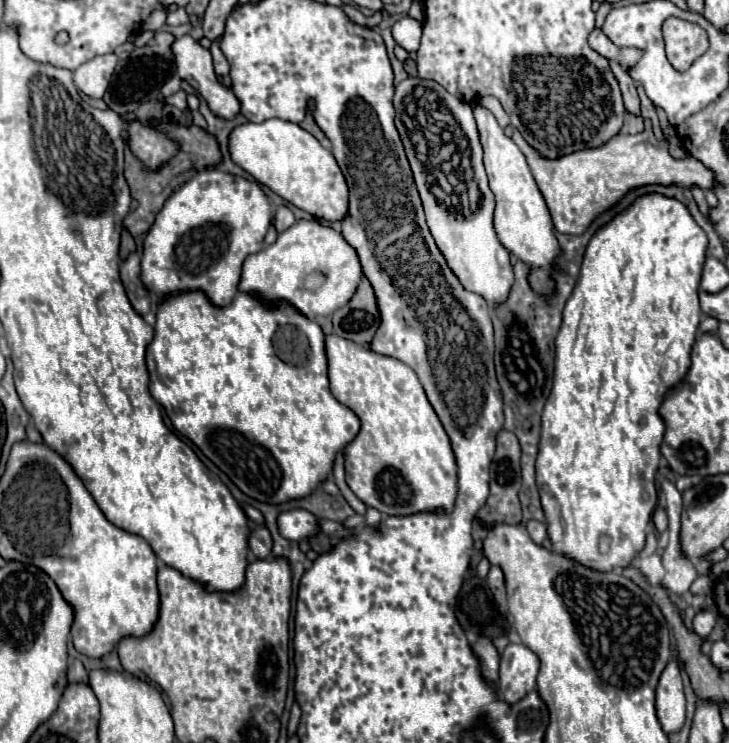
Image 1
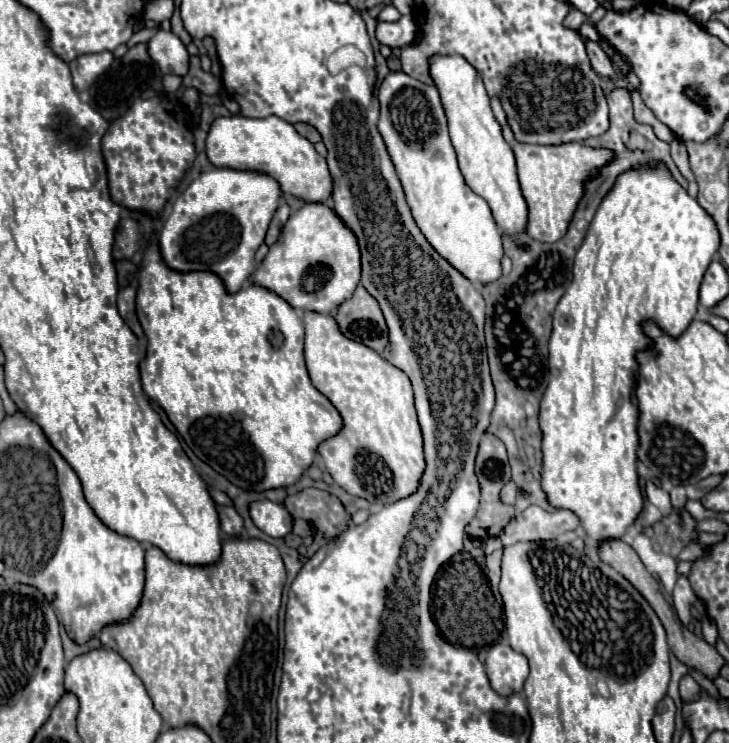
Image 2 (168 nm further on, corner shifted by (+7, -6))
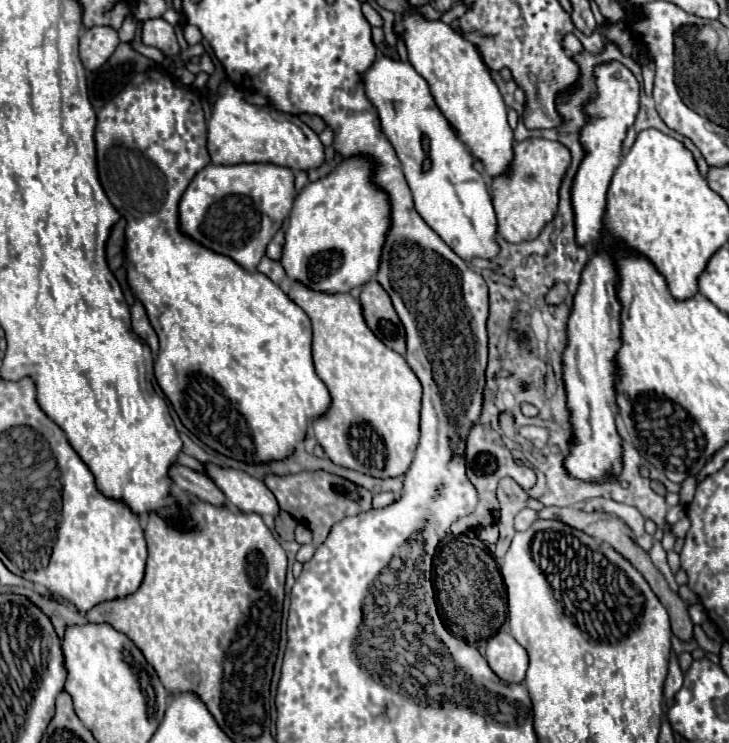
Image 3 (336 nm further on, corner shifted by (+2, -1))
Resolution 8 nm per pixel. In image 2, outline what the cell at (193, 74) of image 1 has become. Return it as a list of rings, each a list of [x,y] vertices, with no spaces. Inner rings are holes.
[[[160,29],[148,41],[148,53],[156,61],[156,65],[162,69],[162,73],[184,77],[190,69],[190,55],[184,43],[172,31]]]

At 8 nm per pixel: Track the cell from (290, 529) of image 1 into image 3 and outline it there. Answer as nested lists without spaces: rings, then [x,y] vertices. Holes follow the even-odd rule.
[[[203,464],[205,474],[217,484],[217,488],[225,494],[227,502],[237,506],[241,512],[257,512],[261,516],[277,516],[279,504],[275,496],[265,488],[259,478],[249,476],[243,470],[221,468],[217,464]]]

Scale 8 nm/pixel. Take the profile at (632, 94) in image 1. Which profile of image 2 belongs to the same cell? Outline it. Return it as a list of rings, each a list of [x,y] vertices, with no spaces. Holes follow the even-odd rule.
[[[588,41],[588,57],[590,57],[590,63],[594,67],[594,71],[600,75],[600,77],[606,77],[610,81],[618,81],[618,73],[616,69],[612,67],[612,61],[610,57],[602,51],[602,47],[598,43],[592,43]]]

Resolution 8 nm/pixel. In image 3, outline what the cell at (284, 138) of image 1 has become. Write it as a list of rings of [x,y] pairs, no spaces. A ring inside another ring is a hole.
[[[221,82],[219,96],[213,104],[209,118],[209,140],[207,148],[213,164],[239,164],[239,162],[271,162],[287,166],[291,170],[317,168],[325,154],[319,136],[297,116],[289,116],[273,106],[255,106],[243,100],[243,94],[229,84]]]

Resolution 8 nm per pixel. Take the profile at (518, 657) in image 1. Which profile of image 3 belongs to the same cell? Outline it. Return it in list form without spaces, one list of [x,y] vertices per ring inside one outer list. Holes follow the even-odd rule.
[[[505,630],[497,632],[487,642],[487,662],[491,670],[505,682],[523,682],[527,672],[527,652],[525,648]]]

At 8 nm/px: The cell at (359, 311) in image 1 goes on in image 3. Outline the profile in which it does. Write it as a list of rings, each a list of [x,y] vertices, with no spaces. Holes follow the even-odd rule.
[[[369,280],[363,286],[363,292],[359,296],[365,322],[367,326],[377,334],[381,342],[385,342],[391,350],[405,354],[405,328],[391,304],[389,294],[377,284],[377,280]]]

